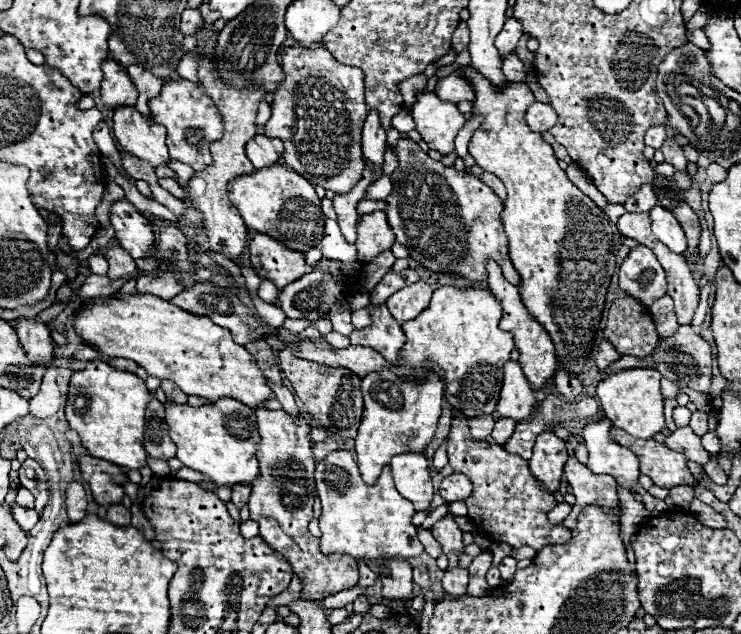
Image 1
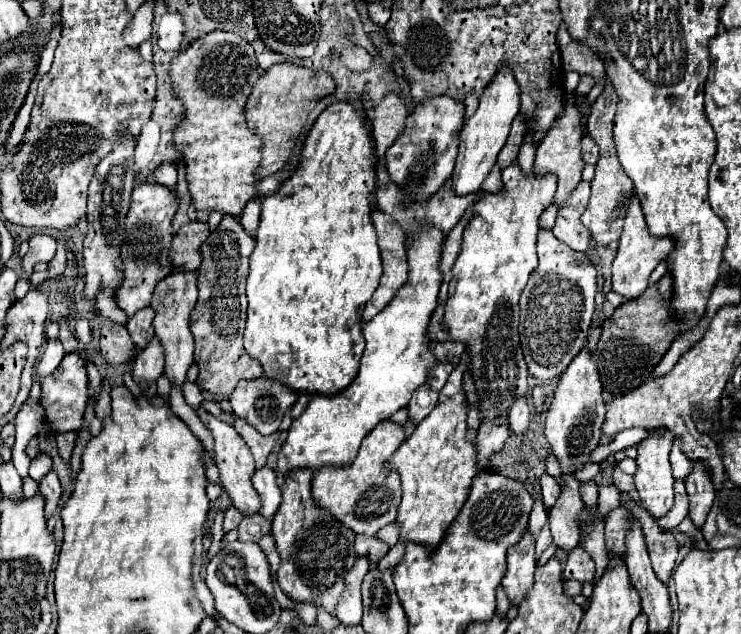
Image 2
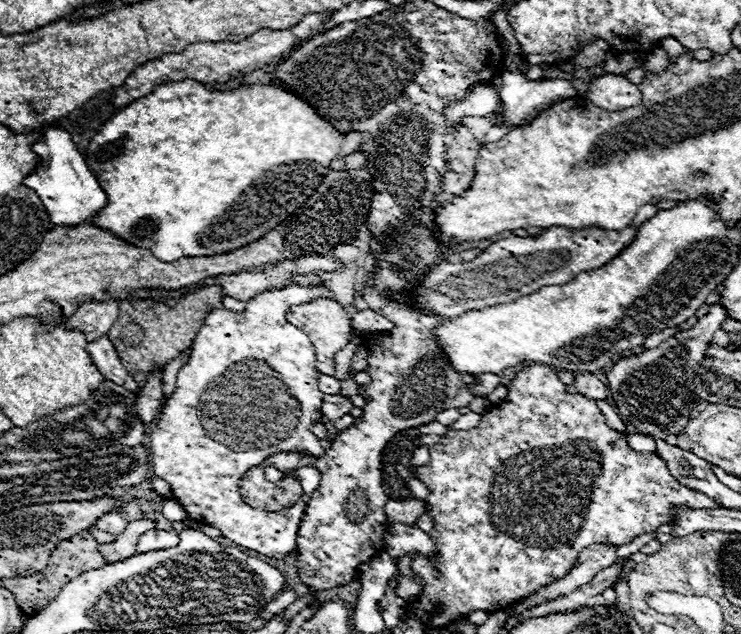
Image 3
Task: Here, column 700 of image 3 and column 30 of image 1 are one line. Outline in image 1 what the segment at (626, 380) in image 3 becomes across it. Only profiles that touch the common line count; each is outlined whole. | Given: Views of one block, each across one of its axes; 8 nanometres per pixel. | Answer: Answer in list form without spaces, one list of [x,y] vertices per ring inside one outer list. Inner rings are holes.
[[[20,316],[18,324],[16,324],[16,334],[24,346],[26,356],[32,362],[40,362],[40,364],[52,362],[54,342],[52,342],[50,330],[44,322],[40,322],[36,316],[34,318]]]

